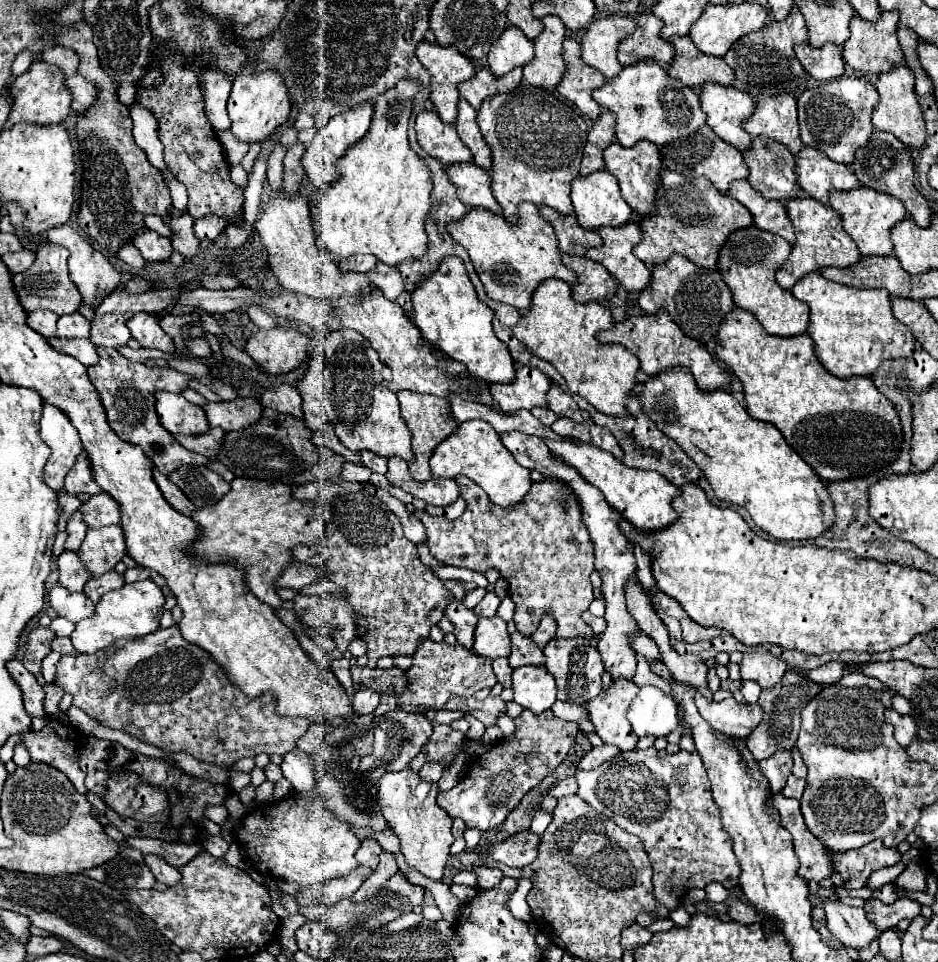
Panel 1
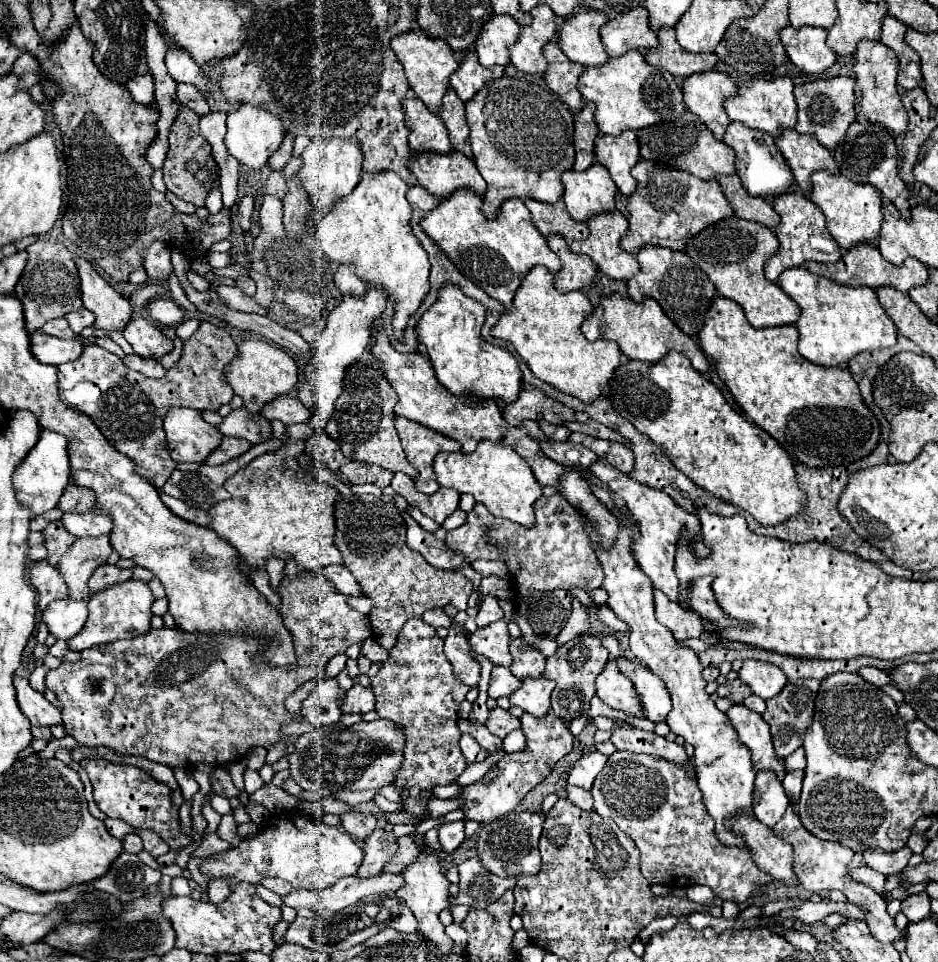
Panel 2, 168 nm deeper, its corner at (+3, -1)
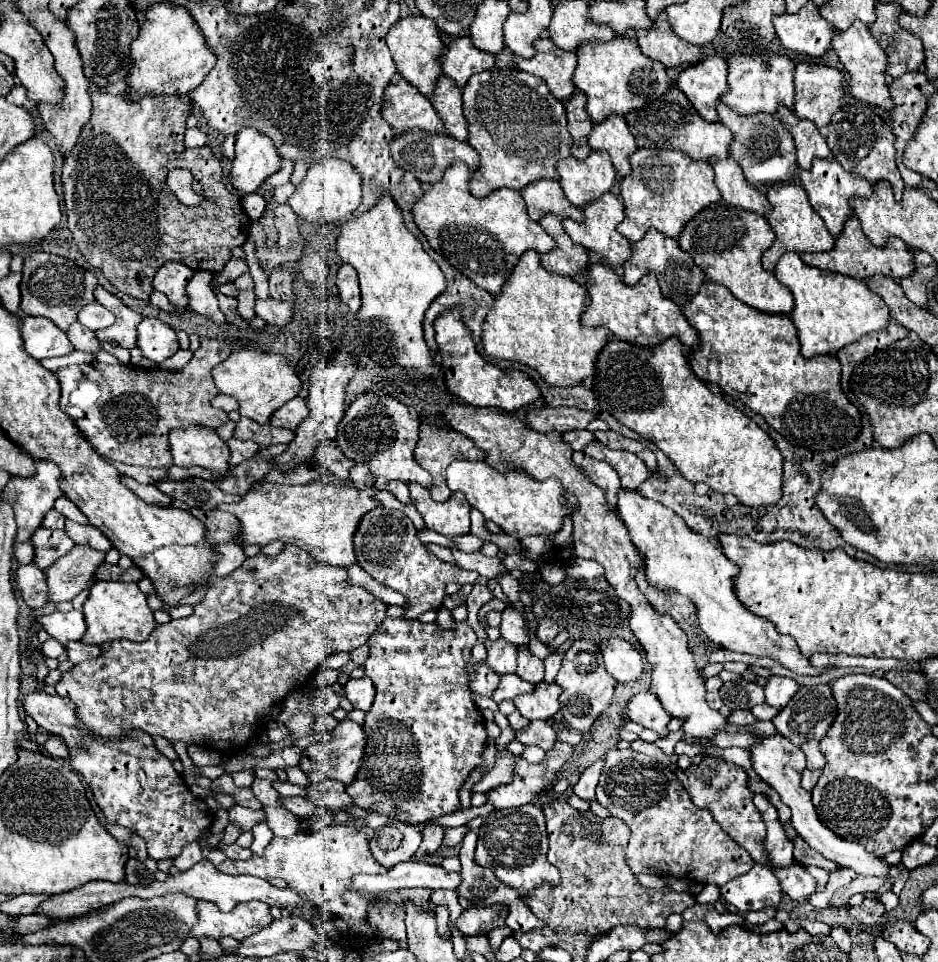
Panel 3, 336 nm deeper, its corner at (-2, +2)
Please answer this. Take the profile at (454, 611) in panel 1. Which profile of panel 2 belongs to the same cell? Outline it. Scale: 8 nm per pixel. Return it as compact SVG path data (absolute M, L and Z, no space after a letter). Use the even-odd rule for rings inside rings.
M460 625L450 629L448 637L444 639L444 653L454 667L454 675L468 687L478 687L480 681L480 663L470 655L468 635L460 633Z

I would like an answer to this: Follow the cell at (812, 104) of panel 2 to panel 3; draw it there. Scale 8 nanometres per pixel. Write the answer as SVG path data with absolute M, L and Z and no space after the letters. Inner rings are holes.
M797 64L795 68L795 114L811 120L819 130L829 126L829 120L843 100L843 74L837 68Z

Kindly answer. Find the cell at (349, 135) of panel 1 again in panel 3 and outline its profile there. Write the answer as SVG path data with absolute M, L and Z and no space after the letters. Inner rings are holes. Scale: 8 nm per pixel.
M319 160L317 164L311 164L309 172L287 202L295 214L305 220L317 220L323 224L345 222L361 204L361 176L357 176L357 168L353 168L347 160Z

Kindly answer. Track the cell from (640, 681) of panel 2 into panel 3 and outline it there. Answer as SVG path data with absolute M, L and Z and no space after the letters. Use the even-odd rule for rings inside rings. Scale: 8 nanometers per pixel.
M621 638L599 640L605 668L617 682L635 682L643 674L643 658L637 648Z

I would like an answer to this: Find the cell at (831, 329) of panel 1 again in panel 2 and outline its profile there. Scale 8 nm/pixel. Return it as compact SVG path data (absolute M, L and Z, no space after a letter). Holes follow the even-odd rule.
M792 267L780 273L778 285L790 295L798 307L798 353L824 367L846 367L852 355L860 351L874 351L892 347L896 343L896 327L876 299L876 291L870 287L848 287L832 279L818 277L804 267Z

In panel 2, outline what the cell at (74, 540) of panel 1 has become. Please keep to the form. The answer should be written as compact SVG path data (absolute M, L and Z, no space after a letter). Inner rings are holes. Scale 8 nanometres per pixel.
M60 521L56 523L48 523L48 527L44 529L44 547L48 551L46 561L50 565L56 565L60 561L60 557L68 551L70 543L74 543L76 537L68 535L68 531L64 531L64 525Z

